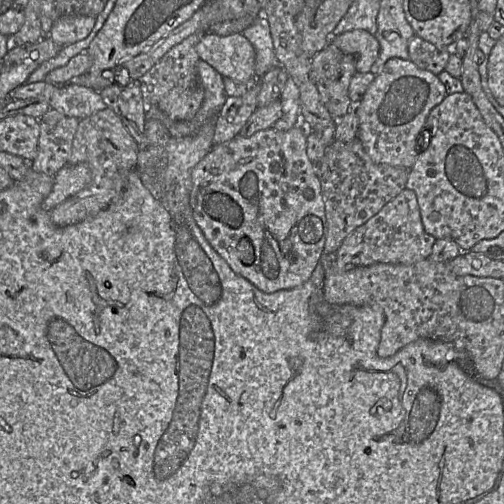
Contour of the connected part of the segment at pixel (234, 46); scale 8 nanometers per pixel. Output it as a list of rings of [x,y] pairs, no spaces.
[[[206,32],[196,51],[222,77],[242,83],[255,79],[255,49],[241,33],[220,36]]]

